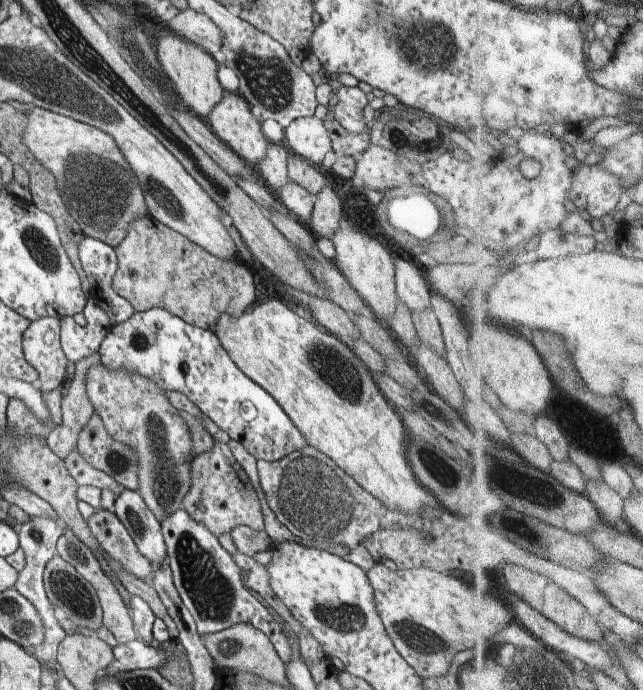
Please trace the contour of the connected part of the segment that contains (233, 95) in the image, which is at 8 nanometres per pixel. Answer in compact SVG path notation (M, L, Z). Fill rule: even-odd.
M224 90L222 100L212 108L207 122L214 134L230 146L244 162L256 168L268 150L269 140L262 132L261 123L250 110L249 103L237 92Z

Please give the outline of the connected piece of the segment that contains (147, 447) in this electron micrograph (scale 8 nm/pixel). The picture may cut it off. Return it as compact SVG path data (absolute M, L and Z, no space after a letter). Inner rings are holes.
M100 362L92 368L86 370L86 394L88 400L94 406L94 412L100 416L102 424L106 432L130 446L136 454L138 454L138 494L144 500L144 504L148 506L148 510L156 516L158 522L166 520L168 516L172 516L174 512L182 509L182 500L188 494L190 486L192 486L192 463L195 457L192 456L192 438L190 438L190 428L186 424L186 420L178 414L180 410L174 408L170 404L170 398L166 390L162 390L158 384L154 384L148 378L142 378L136 372L130 370L108 370L106 366Z

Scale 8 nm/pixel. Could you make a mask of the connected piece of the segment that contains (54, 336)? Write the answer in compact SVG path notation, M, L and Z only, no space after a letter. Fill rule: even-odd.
M42 317L31 321L22 336L23 354L26 362L38 372L38 381L35 385L41 393L61 387L67 375L68 362L60 347L60 319L60 317Z

